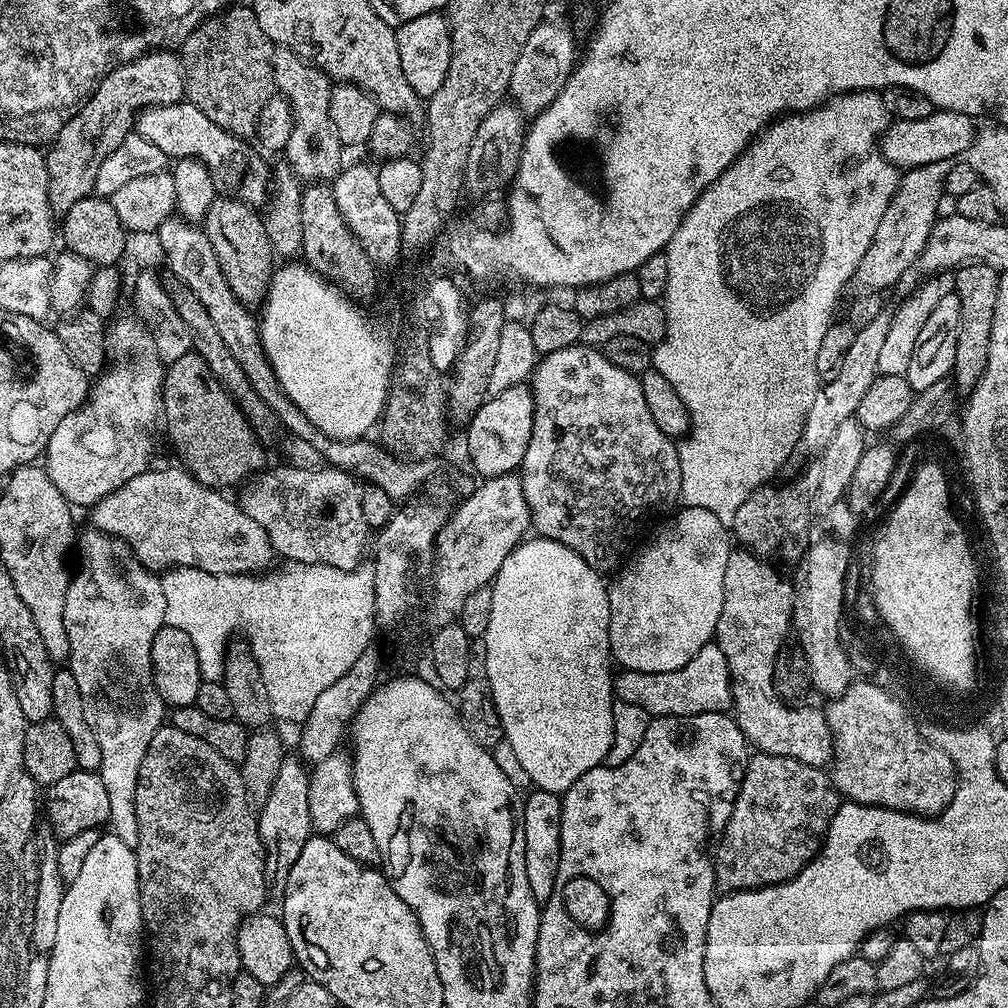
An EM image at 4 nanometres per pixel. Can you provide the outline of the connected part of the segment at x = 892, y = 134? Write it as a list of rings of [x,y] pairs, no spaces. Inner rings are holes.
[[[933,110],[926,118],[892,120],[888,131],[879,139],[880,153],[900,170],[952,162],[963,157],[972,145],[978,131],[977,125],[972,124],[975,123],[971,116],[943,110]]]

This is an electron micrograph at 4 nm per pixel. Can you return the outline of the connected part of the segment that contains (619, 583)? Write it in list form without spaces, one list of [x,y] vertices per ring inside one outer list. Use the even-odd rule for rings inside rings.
[[[684,506],[669,516],[672,517],[645,542],[644,549],[619,569],[620,577],[611,581],[608,589],[612,659],[624,670],[658,674],[686,666],[702,646],[713,643],[718,618],[722,614],[726,562],[734,551],[729,529],[714,518],[710,510],[701,508]]]

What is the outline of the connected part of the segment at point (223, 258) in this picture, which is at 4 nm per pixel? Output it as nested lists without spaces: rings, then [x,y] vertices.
[[[220,194],[205,214],[202,227],[210,238],[210,246],[214,246],[214,254],[218,254],[218,266],[222,266],[226,282],[230,282],[230,290],[246,305],[263,305],[274,271],[274,253],[263,215],[251,204]]]

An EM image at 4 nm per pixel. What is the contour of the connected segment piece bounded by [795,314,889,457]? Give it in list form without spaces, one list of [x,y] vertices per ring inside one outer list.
[[[882,314],[870,321],[864,328],[859,329],[854,343],[850,345],[850,350],[846,353],[846,359],[842,362],[842,370],[838,370],[833,380],[821,383],[814,398],[814,406],[810,406],[810,414],[806,414],[804,432],[796,444],[795,455],[797,457],[812,455],[815,457],[823,452],[830,438],[834,438],[838,426],[842,426],[842,422],[855,417],[858,402],[862,402],[866,390],[870,390],[870,386],[877,378],[878,353],[881,351],[882,342],[885,341],[888,324],[889,317]]]

